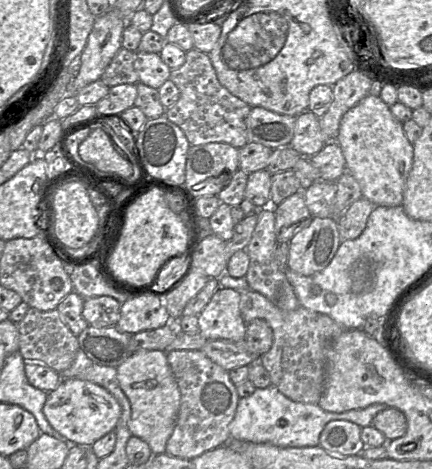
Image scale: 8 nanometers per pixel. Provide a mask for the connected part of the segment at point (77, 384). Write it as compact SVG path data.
M63 378L58 387L49 392L43 413L54 430L67 440L91 447L94 442L114 431L121 415L121 406L103 387L78 378Z

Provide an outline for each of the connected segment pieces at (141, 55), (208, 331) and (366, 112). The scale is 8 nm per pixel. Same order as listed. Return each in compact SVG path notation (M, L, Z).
M136 51L134 68L138 81L155 89L159 89L169 79L172 70L159 53L142 51Z
M219 287L198 315L199 333L207 340L243 341L246 325L240 312L241 292Z
M367 95L343 115L336 142L345 158L346 170L359 183L362 197L370 200L375 206L401 206L406 179L413 164L414 148L405 135L403 123L391 113L390 107L380 96Z

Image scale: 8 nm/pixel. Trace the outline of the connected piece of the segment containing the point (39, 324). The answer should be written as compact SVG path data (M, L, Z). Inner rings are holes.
M29 307L24 318L17 323L19 352L25 362L44 363L58 373L63 373L73 363L79 349L77 336L61 320L57 309L40 311Z

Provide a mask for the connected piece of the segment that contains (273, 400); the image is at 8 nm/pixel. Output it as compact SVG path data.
M271 384L263 389L256 388L248 397L239 398L236 414L229 424L230 438L278 447L314 447L319 445L320 435L329 422L346 420L363 428L372 425L373 418L387 407L385 404L372 404L342 413L327 412L318 404L292 401Z

